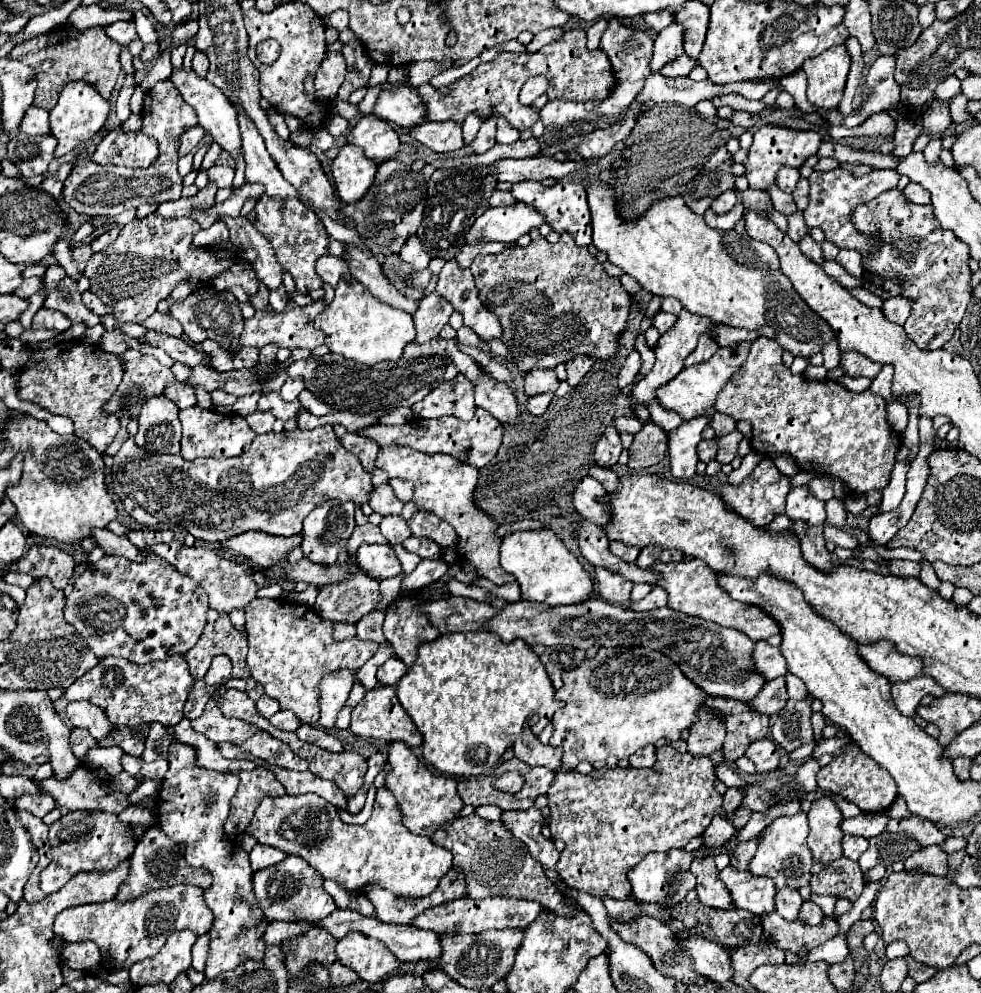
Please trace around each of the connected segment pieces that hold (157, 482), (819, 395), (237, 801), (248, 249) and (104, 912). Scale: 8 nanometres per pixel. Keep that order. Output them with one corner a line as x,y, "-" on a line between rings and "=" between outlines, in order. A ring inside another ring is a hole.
322,425
322,427
314,427
312,431
302,431
302,429
296,429
296,431
282,431
282,433
262,433
262,435
256,435
252,447
240,455
240,457
220,457
220,459
194,459
194,461
184,461
180,455
156,455
156,453
148,453
148,451
142,451
136,443
134,443
134,437
130,437
122,447
120,451
114,455
114,465
112,465
112,487
114,487
114,493
118,495
118,499
122,501
126,513
136,519
140,525
144,527
154,527
158,523
164,523
166,519
172,521
172,523
178,523
182,527
186,527
188,533
192,533
196,539
202,539
202,541
224,541
226,537
232,537
232,535
240,535
244,531
250,531
250,529
256,529
256,531
264,531
264,533
270,533
270,535
282,535
282,537
292,537
292,535
300,535
302,533
302,521
304,517
318,505
330,501
330,499
340,499
340,501
352,501
356,505
362,505
362,503
368,503
370,499
370,491
372,491
372,481
370,481
370,475
364,471
362,463
358,461
358,457
354,457
354,453
346,451
340,441
336,439
334,431
332,431
332,425
=
760,337
752,343
750,355
742,365
742,371
726,383
718,393
716,411
732,417
734,421
748,421
752,425
752,449
760,455
790,453
802,471
832,475
846,483
854,495
864,495
872,489
884,489
888,485
892,467
896,463
896,451
900,447
898,433
886,421
886,403
872,391
854,393
842,387
838,381
822,379
810,381
804,375
792,375
782,363
782,347
776,341
=
256,767
252,771
238,771
238,777
238,791
230,799
230,815
222,827
224,833
232,835
242,833
248,827
256,807
264,797
286,795
284,787
274,777
274,773
264,767
=
220,217
220,221
228,227
232,243
242,251
242,257
254,265
258,279
270,291
278,289
282,283
282,267
278,267
278,259
270,247
270,241
244,217
=
174,885
158,891
148,891
134,901
120,903
116,899
100,905
78,905
58,913
54,921
54,935
64,941
94,941
102,953
102,967
106,971
130,969
134,963
156,955
170,933
190,929
206,935
214,923
212,911
204,903
204,891
194,885

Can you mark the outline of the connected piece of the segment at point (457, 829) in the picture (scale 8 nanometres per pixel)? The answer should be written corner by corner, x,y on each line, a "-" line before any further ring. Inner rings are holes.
478,815
460,817
454,819
450,827
440,827
432,835
432,841
454,855
454,867
466,871
466,883
470,887
468,897
472,899
486,899
494,895
532,899
538,901
544,909
562,917
574,917
578,911
582,911
578,905
564,903
564,897
544,875
542,865
526,851
526,845
508,833
498,821
484,821

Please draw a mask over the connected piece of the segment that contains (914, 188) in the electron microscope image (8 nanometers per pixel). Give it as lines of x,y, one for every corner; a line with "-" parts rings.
908,183
906,189
904,189
904,195
912,203
918,203
918,205
928,205
930,203
930,193
922,185
918,185
918,183

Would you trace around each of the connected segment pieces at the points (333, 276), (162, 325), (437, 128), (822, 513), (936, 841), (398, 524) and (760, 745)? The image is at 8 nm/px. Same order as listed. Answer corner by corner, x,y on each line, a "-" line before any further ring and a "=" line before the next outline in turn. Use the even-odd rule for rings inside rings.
322,255
322,259
318,259
316,263
316,273
322,277
322,281
330,283
332,287
338,285
340,277
350,279
350,271
348,271
348,263
340,257
332,257
332,255
=
156,311
154,315
150,315
148,319
142,321
142,325
146,329
152,329
152,331
160,331
160,333
168,333
170,337
180,337
182,335
182,325
168,313
160,313
=
426,121
414,129
406,129
406,133
436,153
452,153
464,145
462,127
454,121
444,123
=
800,485
800,487
794,487
790,493
788,493
788,503
786,503
786,515
790,519
800,519
808,525
820,525
826,521
826,503
816,499
808,485
=
914,815
910,819
890,819
888,833
900,833
900,831
918,839
924,847
942,845
946,841
946,835
940,829
936,829
936,825
932,825
930,821
922,817
914,817
=
386,515
380,523
380,531
382,531
384,539
388,541
388,545
398,545
404,539
412,537
408,523
398,515
=
772,739
754,741
748,747
746,757
756,765
756,773
770,773
770,771
774,771
780,765
778,745

